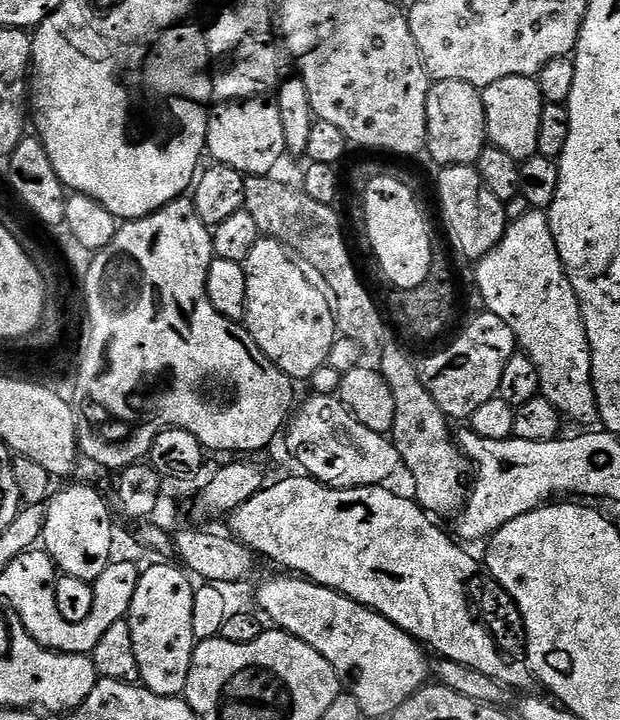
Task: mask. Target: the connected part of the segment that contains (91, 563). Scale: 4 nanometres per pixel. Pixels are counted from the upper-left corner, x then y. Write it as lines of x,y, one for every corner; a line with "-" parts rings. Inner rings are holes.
76,484
73,488
64,488
59,492
60,489
46,504
43,551
48,553
48,557
63,575
95,582
102,570
106,570
106,566
114,560
114,554
110,550
114,527
112,512
108,509
107,502
92,488

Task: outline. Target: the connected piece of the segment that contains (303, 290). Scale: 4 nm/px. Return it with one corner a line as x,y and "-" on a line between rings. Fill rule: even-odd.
260,239
244,259
243,266
248,299
242,321
244,327
254,342
258,342
258,350
262,350
278,370
285,372
289,380
311,381
314,370
328,363
330,346
334,346
338,338
336,313
329,297
308,281
309,273
279,240

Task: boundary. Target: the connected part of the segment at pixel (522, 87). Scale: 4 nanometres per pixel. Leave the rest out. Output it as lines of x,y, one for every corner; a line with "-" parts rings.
511,76
483,89
482,95
489,145
498,150
506,150
510,158
519,161
537,155
538,126
542,122
542,110
546,103
539,83
530,76

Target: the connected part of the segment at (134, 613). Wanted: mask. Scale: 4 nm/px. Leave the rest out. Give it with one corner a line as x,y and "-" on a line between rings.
168,562
156,563
160,564
152,564
141,571
126,619
134,638
134,655
138,658
140,684
159,696
183,697
186,678
190,678
190,662
198,643
194,638
194,625
190,622
194,610
194,584
187,571
179,567
171,568

